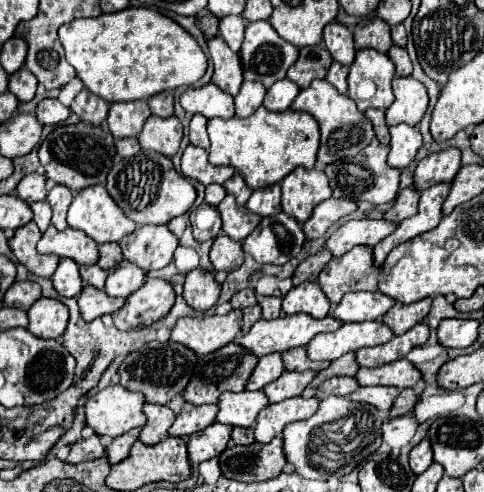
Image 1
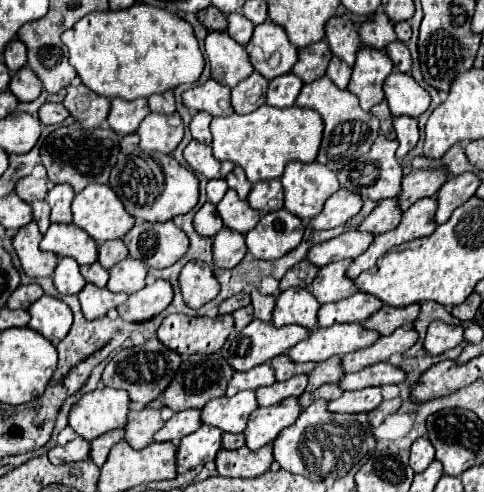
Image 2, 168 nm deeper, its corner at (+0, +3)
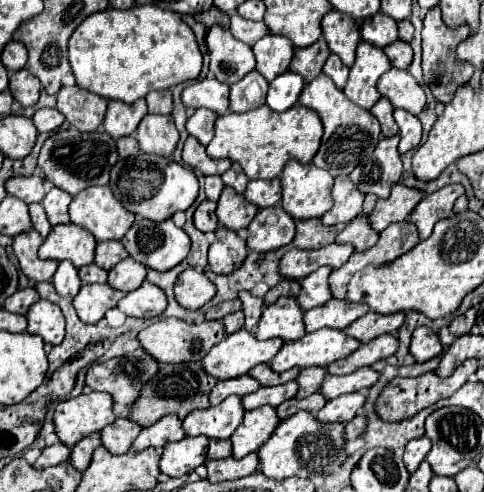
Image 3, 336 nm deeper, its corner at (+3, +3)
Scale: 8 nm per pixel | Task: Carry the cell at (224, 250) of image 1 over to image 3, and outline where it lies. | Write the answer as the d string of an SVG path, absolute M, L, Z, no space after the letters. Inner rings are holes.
M219 227L209 245L209 267L213 273L233 273L247 257L247 243L235 231Z

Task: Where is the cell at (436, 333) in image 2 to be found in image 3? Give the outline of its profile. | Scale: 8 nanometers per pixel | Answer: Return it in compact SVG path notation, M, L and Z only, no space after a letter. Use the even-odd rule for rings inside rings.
M417 327L413 333L411 333L411 355L415 357L417 363L425 363L433 357L437 357L443 347L439 343L439 337L433 329L429 327Z

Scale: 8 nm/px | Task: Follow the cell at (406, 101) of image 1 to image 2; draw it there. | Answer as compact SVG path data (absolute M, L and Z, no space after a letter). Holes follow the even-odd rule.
M392 71L384 81L384 93L392 117L420 117L430 107L430 95L420 87L412 75Z

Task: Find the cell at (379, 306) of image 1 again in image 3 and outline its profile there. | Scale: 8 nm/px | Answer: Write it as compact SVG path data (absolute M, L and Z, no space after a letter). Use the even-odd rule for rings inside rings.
M329 299L325 305L319 305L319 307L305 311L305 315L303 315L305 331L313 333L313 331L323 329L323 327L343 331L347 325L351 325L355 319L363 317L367 311L369 311L369 307L361 305L361 303Z

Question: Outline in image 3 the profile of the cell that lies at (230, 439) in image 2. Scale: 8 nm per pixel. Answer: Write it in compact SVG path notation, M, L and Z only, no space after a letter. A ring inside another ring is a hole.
M211 439L209 443L209 451L207 451L209 459L223 459L223 457L231 457L231 441L229 439Z

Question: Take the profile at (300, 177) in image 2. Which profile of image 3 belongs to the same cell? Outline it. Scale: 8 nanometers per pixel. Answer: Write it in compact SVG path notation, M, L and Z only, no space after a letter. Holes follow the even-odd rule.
M289 161L281 173L281 185L281 205L293 219L323 217L333 205L333 177L313 163L303 165L299 161Z

